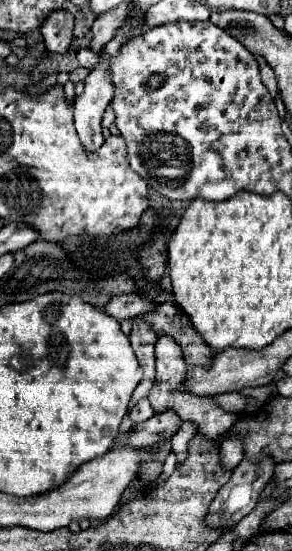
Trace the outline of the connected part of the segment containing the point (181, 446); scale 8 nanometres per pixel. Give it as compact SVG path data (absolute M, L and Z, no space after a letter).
M183 422L181 428L177 430L177 434L171 438L171 444L173 444L173 450L177 452L177 462L183 462L185 460L185 452L187 452L187 444L189 444L189 438L193 436L193 432L197 432L195 424L193 422Z

